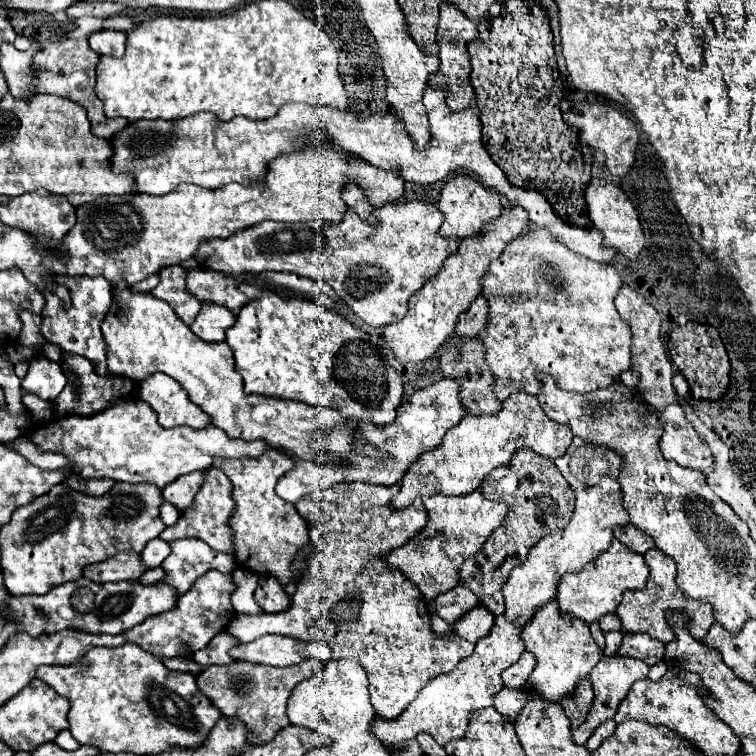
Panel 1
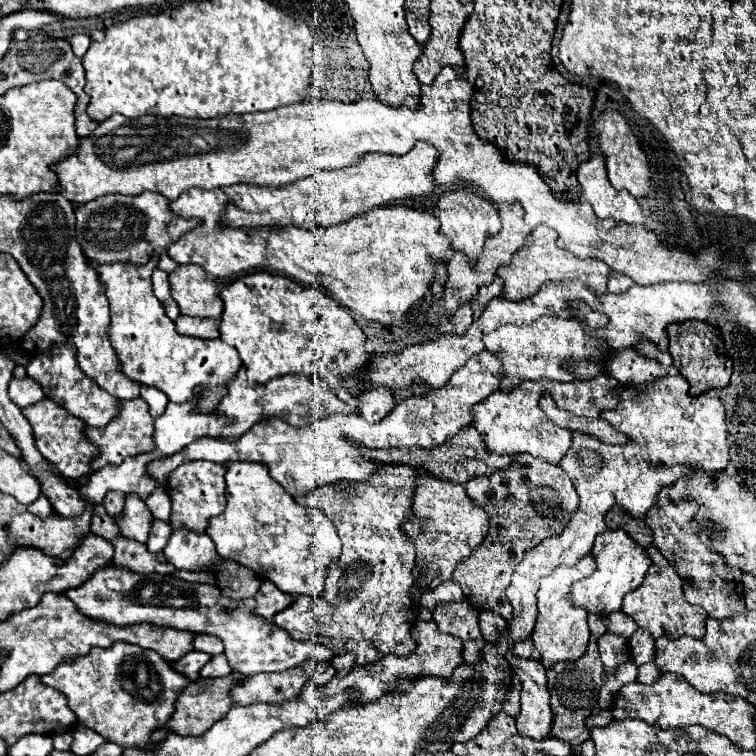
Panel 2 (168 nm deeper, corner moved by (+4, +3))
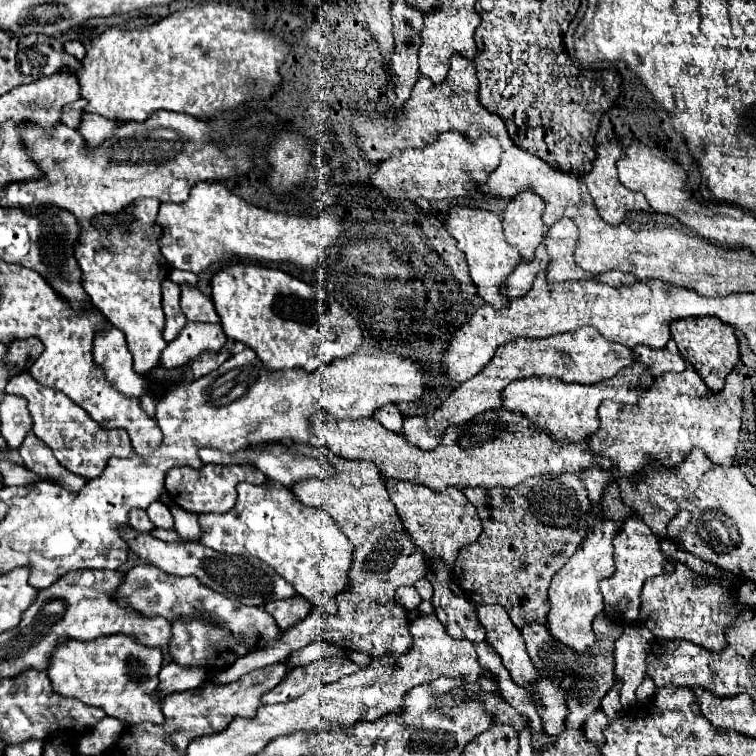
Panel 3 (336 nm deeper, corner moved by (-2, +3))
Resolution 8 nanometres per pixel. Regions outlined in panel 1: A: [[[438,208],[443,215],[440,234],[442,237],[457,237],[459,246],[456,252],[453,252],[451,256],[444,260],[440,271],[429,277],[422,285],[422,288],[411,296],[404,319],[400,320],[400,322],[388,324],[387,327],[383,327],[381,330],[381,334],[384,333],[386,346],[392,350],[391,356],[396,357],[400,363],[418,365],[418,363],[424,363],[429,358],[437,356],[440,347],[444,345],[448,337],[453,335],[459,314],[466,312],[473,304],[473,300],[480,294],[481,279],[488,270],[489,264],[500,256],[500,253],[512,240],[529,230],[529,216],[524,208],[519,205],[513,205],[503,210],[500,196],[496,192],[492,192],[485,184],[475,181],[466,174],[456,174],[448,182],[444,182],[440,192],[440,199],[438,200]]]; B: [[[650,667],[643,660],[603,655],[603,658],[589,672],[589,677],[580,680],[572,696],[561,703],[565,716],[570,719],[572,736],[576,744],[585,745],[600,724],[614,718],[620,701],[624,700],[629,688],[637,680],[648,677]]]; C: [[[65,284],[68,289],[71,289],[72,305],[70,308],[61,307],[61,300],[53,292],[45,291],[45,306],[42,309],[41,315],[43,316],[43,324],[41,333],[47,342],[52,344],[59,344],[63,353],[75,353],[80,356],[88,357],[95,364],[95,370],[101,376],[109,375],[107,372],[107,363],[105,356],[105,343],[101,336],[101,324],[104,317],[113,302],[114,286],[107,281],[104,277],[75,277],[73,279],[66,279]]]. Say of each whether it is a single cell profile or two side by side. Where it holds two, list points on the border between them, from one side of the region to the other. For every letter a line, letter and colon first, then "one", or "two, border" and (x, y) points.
A: two, border (503, 210), (500, 215), (492, 218), (477, 233), (459, 239)
B: two, border (589, 677), (593, 699), (585, 719), (571, 729)
C: one

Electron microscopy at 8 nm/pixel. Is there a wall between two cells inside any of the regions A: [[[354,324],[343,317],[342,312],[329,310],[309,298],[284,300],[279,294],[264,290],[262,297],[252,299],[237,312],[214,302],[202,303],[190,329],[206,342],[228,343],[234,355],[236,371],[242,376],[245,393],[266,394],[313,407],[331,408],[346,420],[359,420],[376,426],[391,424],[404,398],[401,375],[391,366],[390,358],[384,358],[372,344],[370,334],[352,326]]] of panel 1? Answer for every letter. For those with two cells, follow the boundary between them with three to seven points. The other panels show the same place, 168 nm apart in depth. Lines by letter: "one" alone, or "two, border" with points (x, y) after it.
A: two, border (236, 312), (235, 321), (224, 332), (225, 340)

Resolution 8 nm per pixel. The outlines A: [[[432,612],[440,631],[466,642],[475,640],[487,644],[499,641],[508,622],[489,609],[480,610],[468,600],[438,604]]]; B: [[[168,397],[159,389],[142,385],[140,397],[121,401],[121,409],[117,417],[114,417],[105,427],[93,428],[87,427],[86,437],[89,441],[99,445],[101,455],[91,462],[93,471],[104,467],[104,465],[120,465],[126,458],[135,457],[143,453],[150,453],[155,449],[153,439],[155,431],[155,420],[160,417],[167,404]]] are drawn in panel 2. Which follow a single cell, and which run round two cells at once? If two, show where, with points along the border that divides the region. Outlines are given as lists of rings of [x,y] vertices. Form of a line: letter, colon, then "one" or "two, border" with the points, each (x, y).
A: two, border (481, 610), (478, 616), (478, 625), (482, 641)
B: two, border (139, 397), (146, 403), (150, 414), (155, 419)

